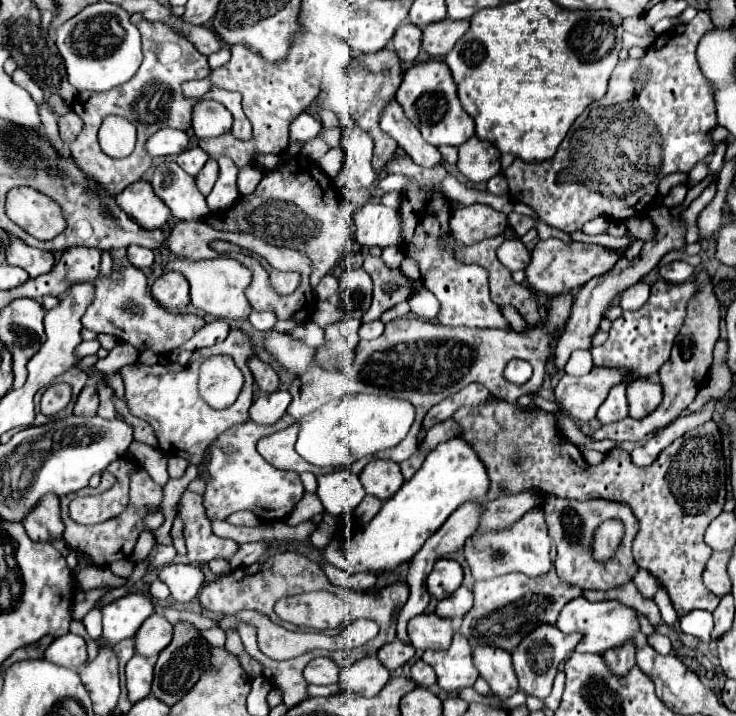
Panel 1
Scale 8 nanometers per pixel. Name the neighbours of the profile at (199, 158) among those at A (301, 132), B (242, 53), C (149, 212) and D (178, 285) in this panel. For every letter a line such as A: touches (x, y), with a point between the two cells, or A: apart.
A: apart
B: touches (204, 150)
C: apart
D: apart

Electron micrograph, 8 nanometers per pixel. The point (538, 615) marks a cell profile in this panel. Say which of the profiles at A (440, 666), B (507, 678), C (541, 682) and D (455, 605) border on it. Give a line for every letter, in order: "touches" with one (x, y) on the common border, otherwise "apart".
A: touches (465, 638)
B: touches (494, 647)
C: touches (531, 632)
D: touches (470, 608)

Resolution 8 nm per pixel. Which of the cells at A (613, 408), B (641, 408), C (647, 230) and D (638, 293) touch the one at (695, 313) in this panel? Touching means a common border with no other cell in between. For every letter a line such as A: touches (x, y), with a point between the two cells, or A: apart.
A: touches (615, 421)
B: touches (657, 405)
C: apart
D: apart

